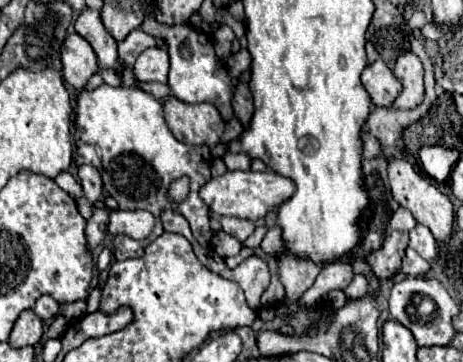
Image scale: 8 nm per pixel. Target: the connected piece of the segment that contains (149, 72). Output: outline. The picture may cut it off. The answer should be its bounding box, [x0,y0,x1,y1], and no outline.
[135,48,169,84]

